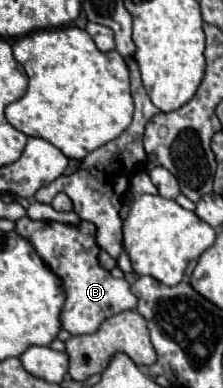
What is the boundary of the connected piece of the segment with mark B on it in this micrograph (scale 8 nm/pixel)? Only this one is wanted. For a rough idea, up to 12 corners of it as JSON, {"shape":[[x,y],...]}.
{"shape":[[16,221],[62,279],[62,327],[94,333],[136,307],[125,278],[98,263],[88,221]]}

